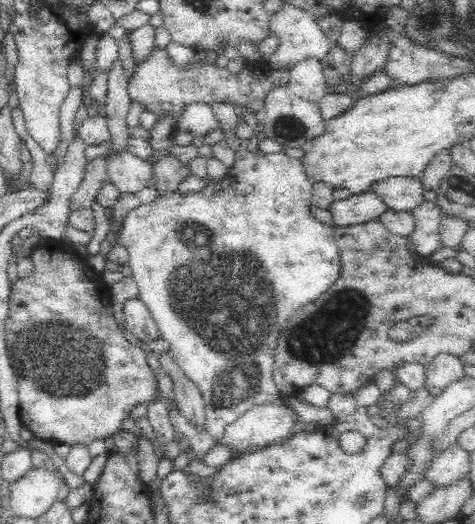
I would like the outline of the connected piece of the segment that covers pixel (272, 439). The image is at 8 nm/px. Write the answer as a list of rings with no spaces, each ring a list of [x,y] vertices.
[[[281,403],[252,407],[236,422],[224,428],[222,438],[215,442],[231,449],[232,454],[242,456],[259,451],[268,445],[280,442],[291,434],[294,424],[292,409]]]

